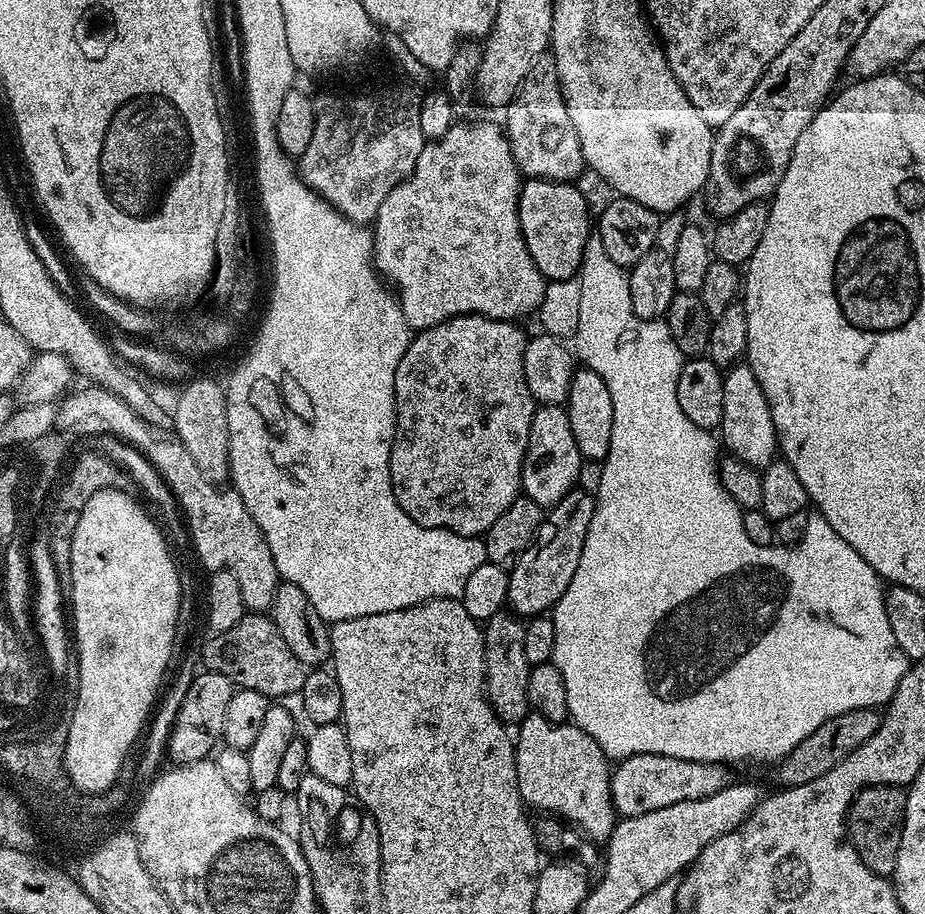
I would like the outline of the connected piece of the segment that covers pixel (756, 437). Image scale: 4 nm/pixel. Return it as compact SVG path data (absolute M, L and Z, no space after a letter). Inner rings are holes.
M737 362L724 372L722 422L718 436L735 459L754 469L766 469L777 459L778 441L772 407L766 402L766 394L762 394L762 386L758 386L758 378L754 378L754 370L746 362Z

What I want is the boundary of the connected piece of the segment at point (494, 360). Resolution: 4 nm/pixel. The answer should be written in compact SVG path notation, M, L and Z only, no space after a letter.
M461 314L442 322L438 326L417 331L408 343L406 354L402 354L402 362L398 362L398 370L394 374L394 394L396 395L396 433L392 439L390 450L390 478L392 489L398 498L398 506L427 528L445 528L463 536L483 537L490 526L494 526L498 514L510 506L516 497L521 495L520 475L524 465L526 446L530 438L530 422L537 410L537 402L530 394L530 386L526 386L524 373L524 351L529 337L519 328L519 323L511 320L495 320L489 316Z

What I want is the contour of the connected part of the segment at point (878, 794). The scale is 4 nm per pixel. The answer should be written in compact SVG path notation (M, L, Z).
M872 784L860 789L860 793L852 799L848 811L848 837L858 850L858 858L862 858L874 874L891 877L895 873L907 801L907 791L895 784Z

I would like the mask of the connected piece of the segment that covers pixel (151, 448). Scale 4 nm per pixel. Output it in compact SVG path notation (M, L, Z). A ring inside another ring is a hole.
M132 412L132 420L128 420L128 424L132 424L132 432L136 432L140 440L127 440L127 447L141 452L156 467L155 475L167 484L176 497L199 563L208 570L234 574L238 587L242 589L245 609L248 612L267 613L278 583L274 558L258 522L254 522L236 489L213 484L206 474L202 474L202 470L198 470L197 463L190 458L190 451L180 440L155 428L138 414Z

